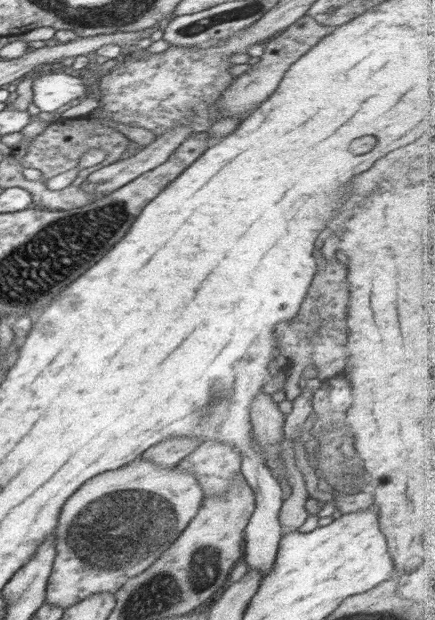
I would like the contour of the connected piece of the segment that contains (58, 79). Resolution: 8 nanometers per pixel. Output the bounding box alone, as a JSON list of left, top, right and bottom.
[33,70,90,112]

